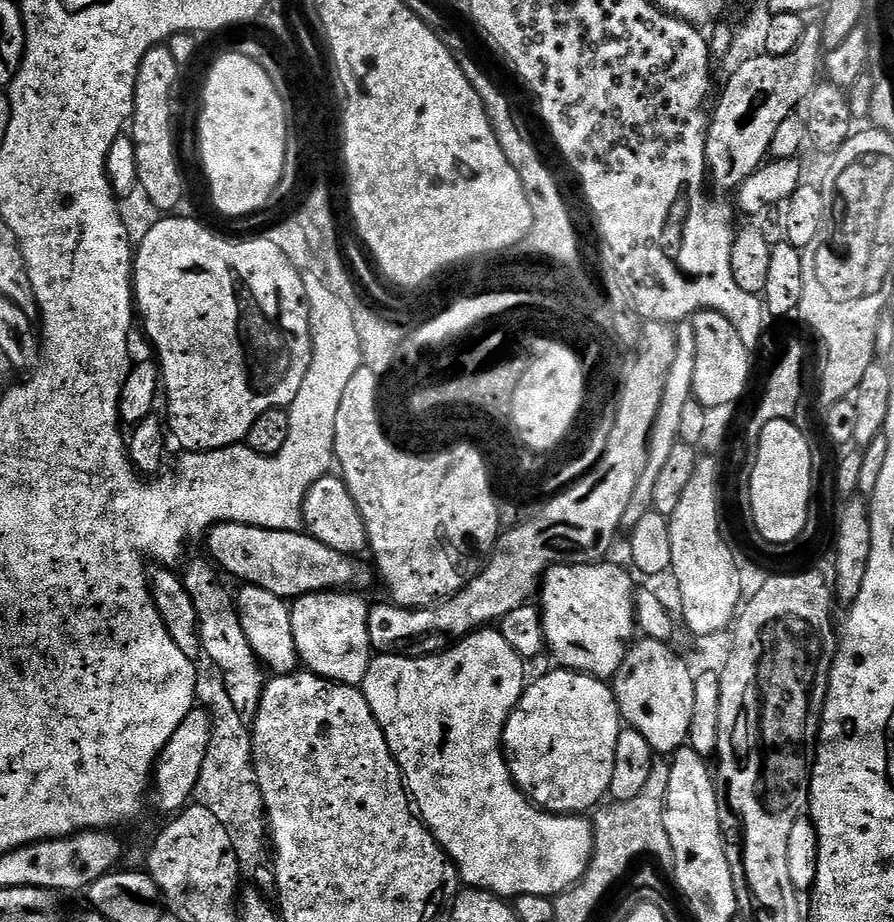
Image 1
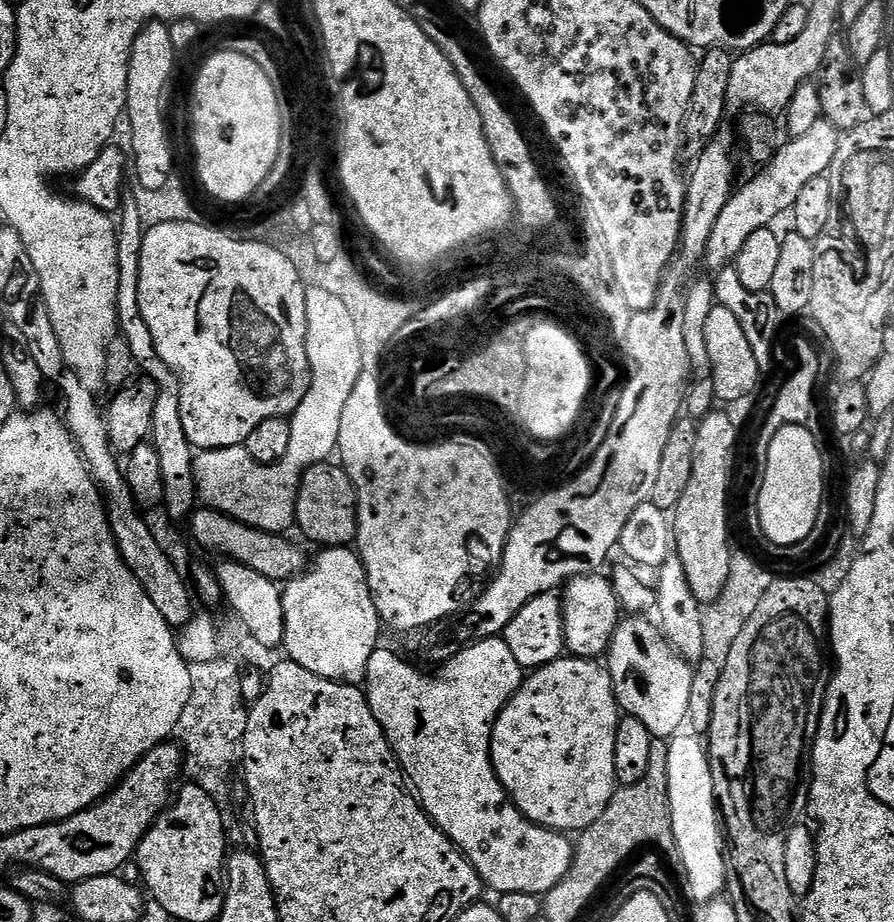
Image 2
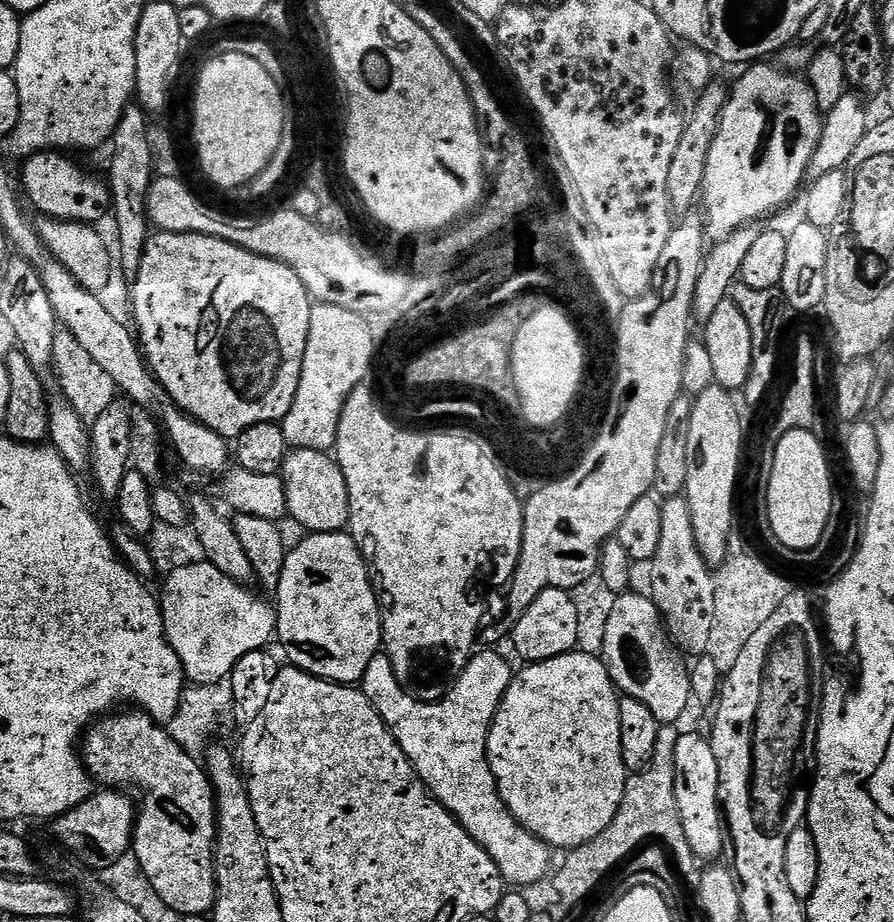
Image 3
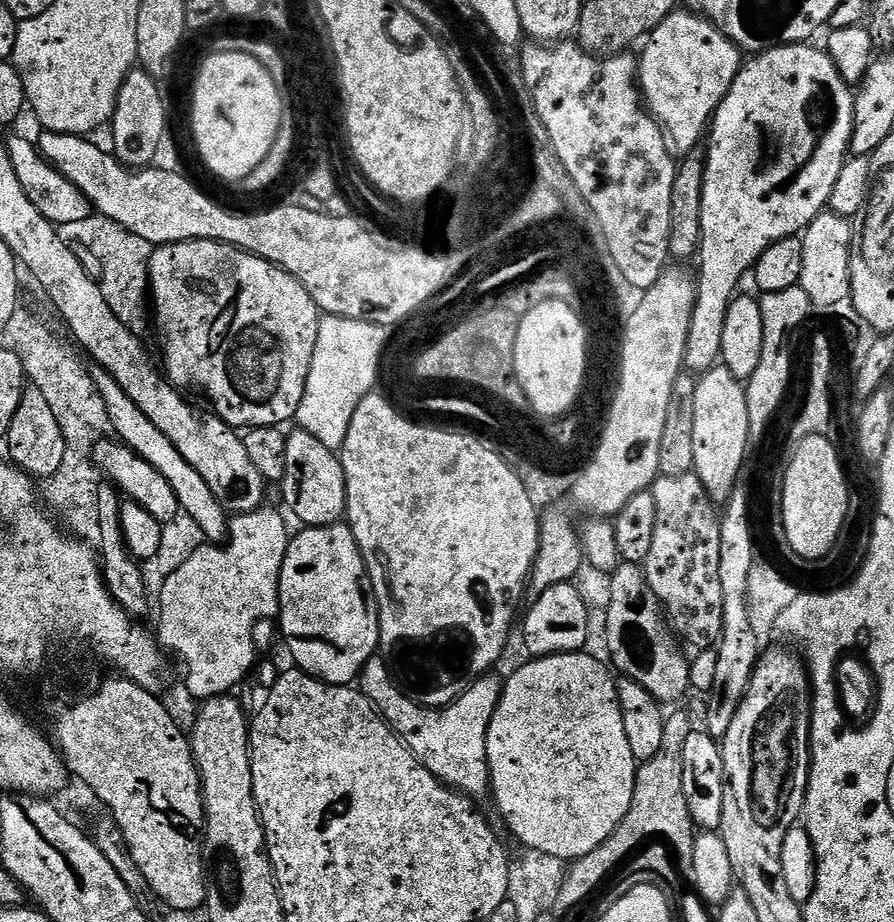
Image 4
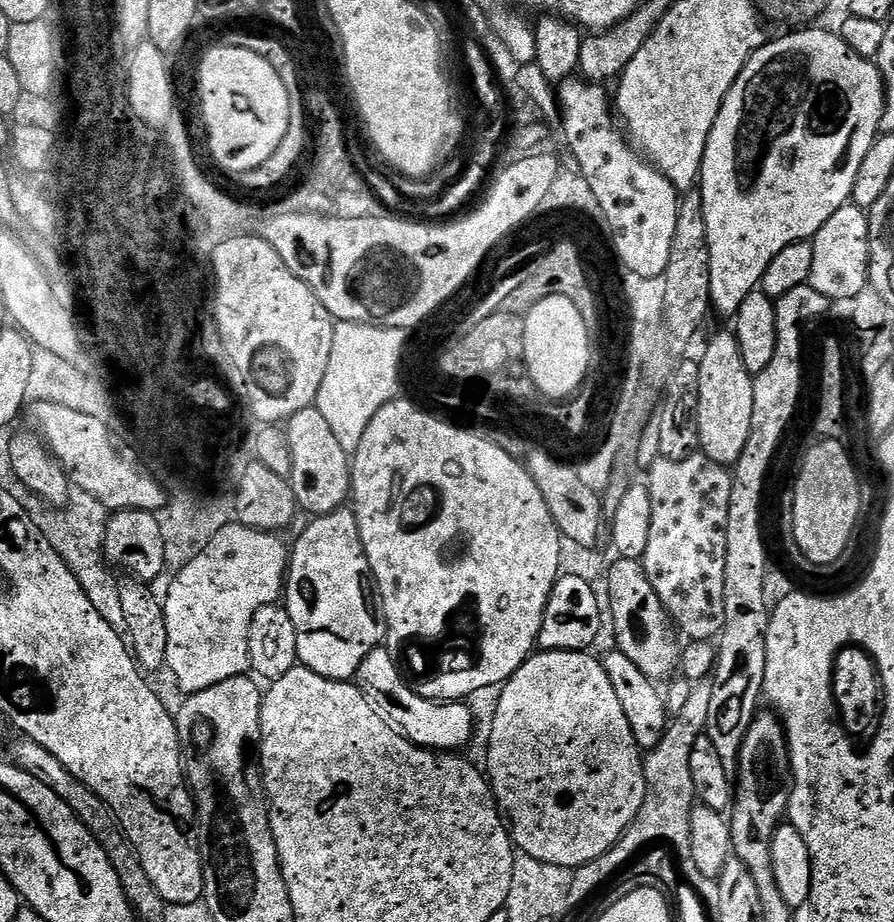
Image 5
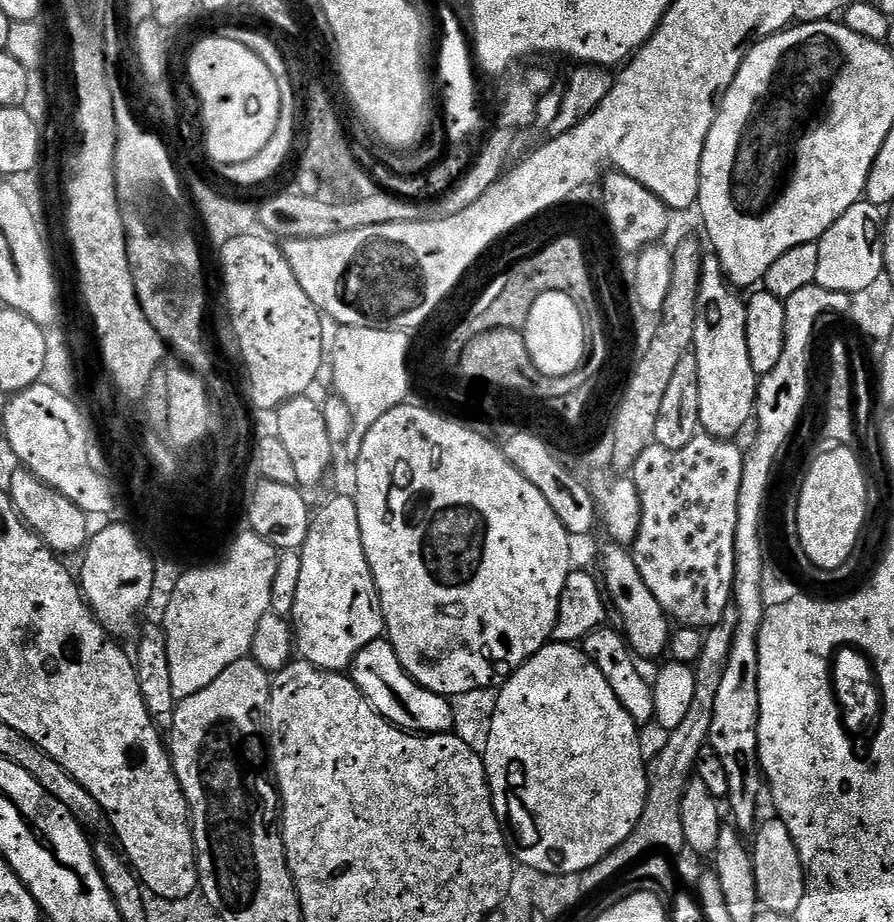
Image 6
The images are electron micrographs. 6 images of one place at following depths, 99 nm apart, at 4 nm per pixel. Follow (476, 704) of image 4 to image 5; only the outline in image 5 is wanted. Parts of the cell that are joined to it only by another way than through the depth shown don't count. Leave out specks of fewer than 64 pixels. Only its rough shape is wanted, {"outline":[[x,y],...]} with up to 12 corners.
{"outline":[[375,648],[354,677],[379,716],[420,748],[464,750],[464,702],[418,696]]}

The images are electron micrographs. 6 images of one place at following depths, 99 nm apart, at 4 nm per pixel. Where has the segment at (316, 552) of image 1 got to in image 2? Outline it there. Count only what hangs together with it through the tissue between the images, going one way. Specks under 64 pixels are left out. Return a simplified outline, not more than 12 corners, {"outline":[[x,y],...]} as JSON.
{"outline":[[200,506],[188,523],[200,545],[287,582],[306,567],[287,535]]}

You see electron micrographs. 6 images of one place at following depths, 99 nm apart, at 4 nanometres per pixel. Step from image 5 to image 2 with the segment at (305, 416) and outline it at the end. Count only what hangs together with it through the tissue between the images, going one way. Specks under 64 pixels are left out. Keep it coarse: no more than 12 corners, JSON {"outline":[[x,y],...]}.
{"outline":[[339,463],[313,464],[295,527],[324,548],[355,541],[356,487]]}

